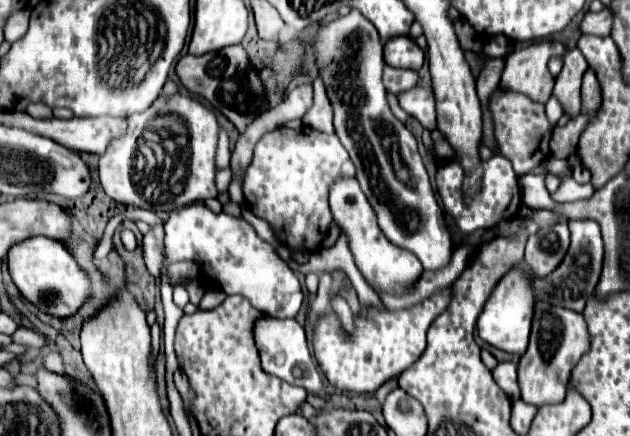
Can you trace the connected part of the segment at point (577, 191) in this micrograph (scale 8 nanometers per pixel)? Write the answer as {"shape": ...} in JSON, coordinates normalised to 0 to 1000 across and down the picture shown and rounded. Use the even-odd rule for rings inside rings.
{"shape":[[[900,404],[900,413],[890,422],[890,431],[884,440],[875,445],[875,454],[881,463],[906,463],[906,459],[925,459],[925,454],[938,454],[944,440],[944,427],[935,422],[919,422],[913,417],[906,404]]]}

